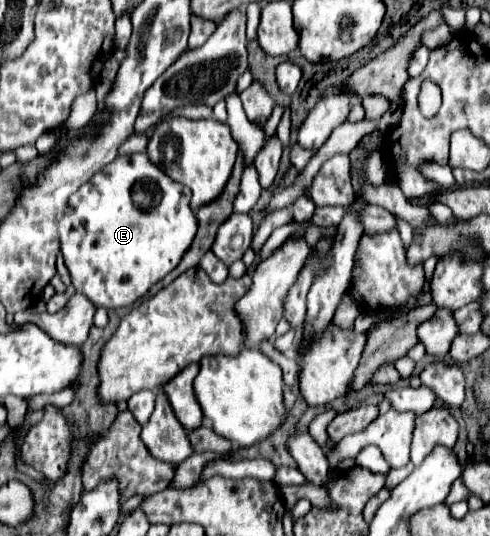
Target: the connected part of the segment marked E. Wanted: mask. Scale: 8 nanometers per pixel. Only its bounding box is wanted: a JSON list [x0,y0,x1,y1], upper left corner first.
[59,154,199,308]

